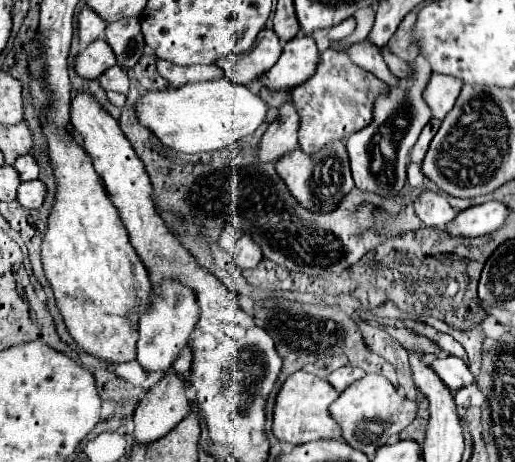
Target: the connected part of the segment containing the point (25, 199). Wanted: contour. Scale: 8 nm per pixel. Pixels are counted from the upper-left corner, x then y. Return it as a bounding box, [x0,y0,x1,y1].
[16,180,46,208]

